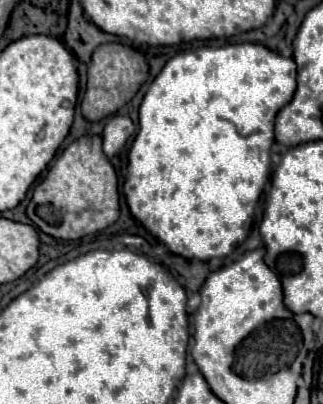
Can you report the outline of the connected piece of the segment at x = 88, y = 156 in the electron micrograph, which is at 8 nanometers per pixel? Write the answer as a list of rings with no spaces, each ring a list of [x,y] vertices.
[[[87,135],[73,141],[51,165],[47,177],[35,187],[27,207],[31,223],[57,239],[79,239],[113,225],[119,219],[119,181],[117,173],[103,153],[101,135]]]

